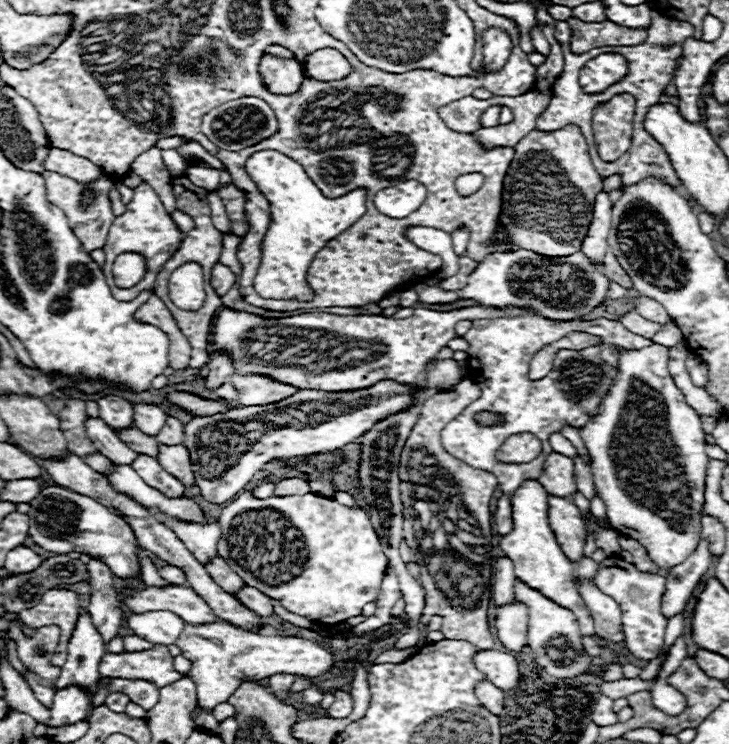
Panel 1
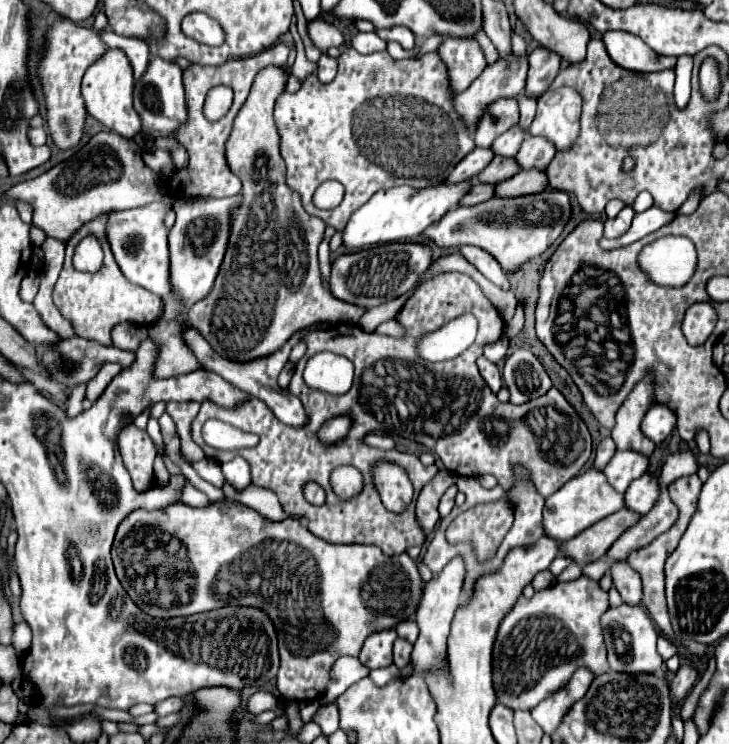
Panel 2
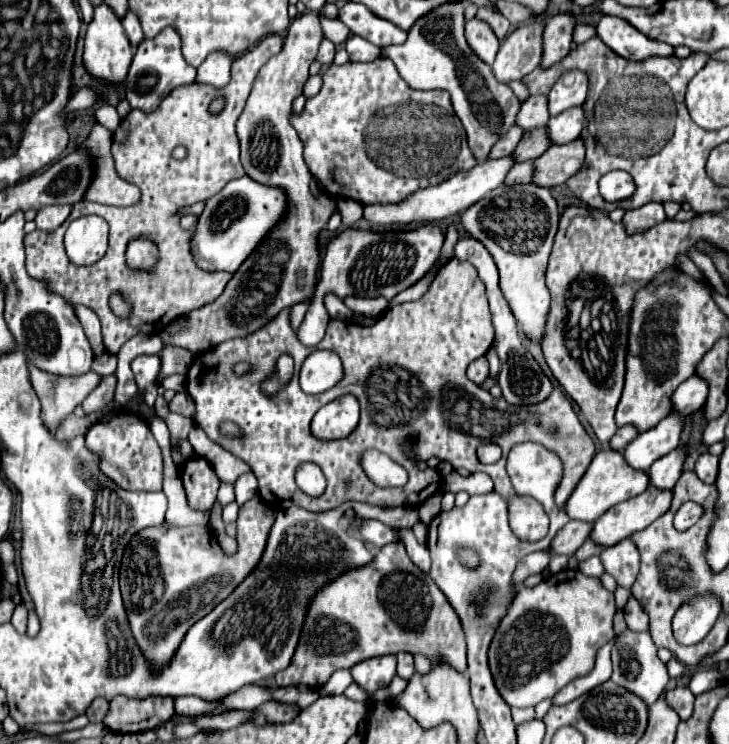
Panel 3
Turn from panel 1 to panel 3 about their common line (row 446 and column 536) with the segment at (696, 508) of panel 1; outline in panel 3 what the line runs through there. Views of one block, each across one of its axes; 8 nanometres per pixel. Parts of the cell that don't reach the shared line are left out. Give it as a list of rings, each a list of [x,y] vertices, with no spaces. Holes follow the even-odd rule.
[[[564,570],[542,580],[534,588],[522,586],[512,600],[506,616],[496,628],[496,634],[488,648],[488,666],[494,678],[494,686],[508,706],[528,708],[536,706],[546,698],[564,688],[570,680],[584,676],[594,668],[594,658],[598,648],[615,637],[612,630],[612,616],[616,612],[614,594],[608,592],[598,578],[584,576],[578,570]]]

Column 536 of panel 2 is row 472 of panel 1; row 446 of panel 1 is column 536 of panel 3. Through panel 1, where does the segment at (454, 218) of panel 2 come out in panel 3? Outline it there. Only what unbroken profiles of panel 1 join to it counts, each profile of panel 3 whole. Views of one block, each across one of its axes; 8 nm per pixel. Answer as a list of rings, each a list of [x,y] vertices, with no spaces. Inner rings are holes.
[[[534,184],[498,186],[498,190],[492,190],[486,198],[470,206],[460,220],[464,232],[482,242],[492,254],[500,270],[500,288],[522,326],[522,332],[534,342],[542,340],[550,308],[550,292],[544,284],[544,272],[558,230],[558,220],[558,204],[550,190]]]

